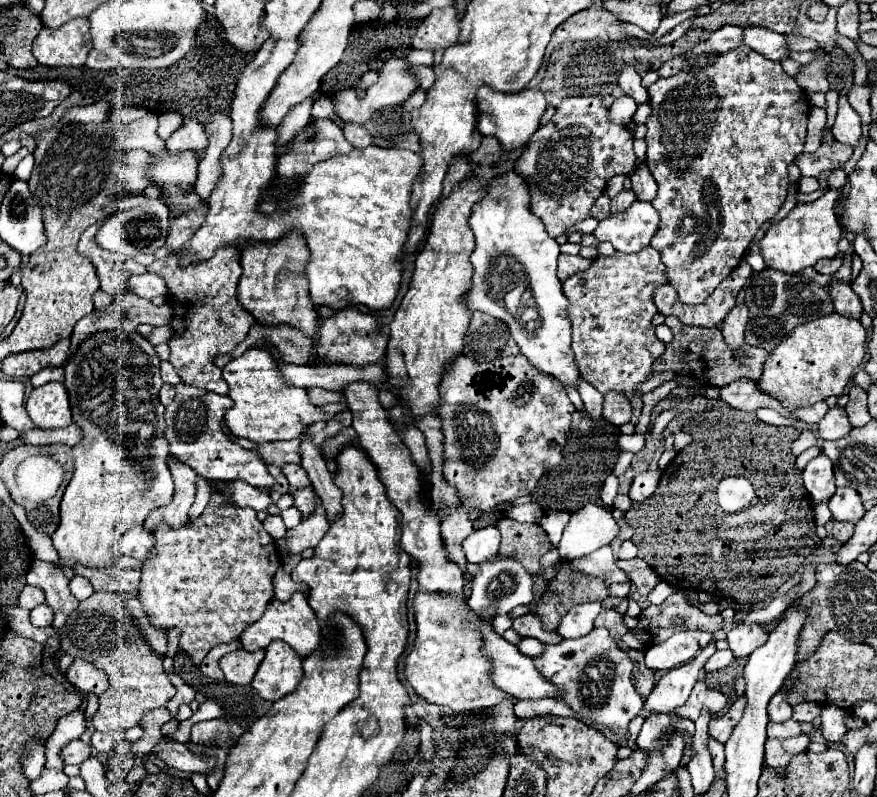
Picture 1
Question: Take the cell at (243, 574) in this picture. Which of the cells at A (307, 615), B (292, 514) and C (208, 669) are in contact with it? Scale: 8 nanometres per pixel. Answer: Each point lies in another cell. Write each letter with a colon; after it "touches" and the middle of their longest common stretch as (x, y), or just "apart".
A: touches (257, 619)
B: apart
C: touches (214, 646)

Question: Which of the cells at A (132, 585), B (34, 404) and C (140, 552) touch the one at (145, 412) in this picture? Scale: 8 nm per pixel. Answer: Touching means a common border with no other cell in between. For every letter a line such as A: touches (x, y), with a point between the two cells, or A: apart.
A: touches (97, 567)
B: touches (69, 400)
C: touches (123, 535)

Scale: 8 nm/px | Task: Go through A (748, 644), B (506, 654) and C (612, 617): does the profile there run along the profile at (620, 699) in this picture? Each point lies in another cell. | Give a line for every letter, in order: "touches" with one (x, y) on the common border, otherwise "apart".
A: apart
B: touches (548, 678)
C: touches (609, 632)

